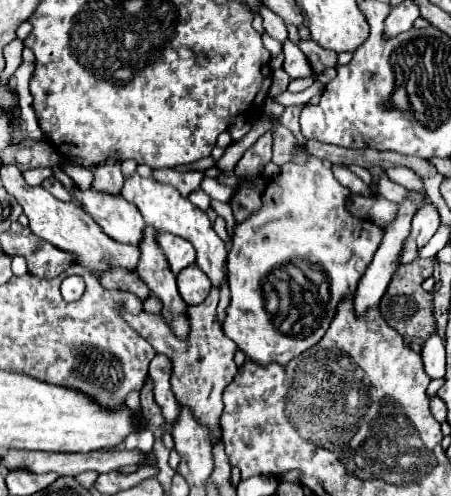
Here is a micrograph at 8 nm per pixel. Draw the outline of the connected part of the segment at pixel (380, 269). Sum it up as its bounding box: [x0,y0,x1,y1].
[354,191,422,315]

